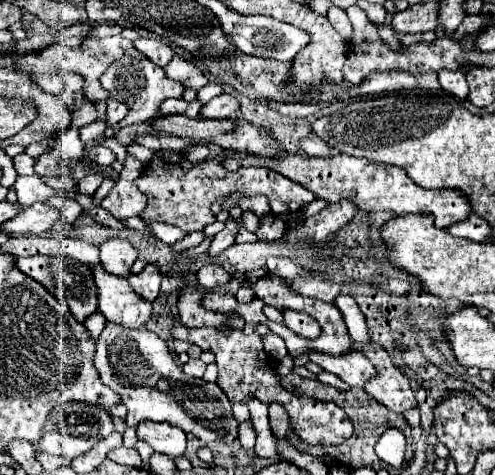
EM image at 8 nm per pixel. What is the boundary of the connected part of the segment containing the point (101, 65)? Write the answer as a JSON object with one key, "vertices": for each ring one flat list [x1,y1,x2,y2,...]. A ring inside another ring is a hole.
{"vertices":[[113,35,113,37,103,37,103,39,93,39,93,37,85,37,77,43,77,47,71,47,71,45,65,45,63,41,61,43,55,43,55,45,49,45,45,47,43,51,39,53,33,53,33,55,25,55,21,59,21,67,23,71,35,71,35,73,57,73,57,71,75,71,79,75,85,77,85,99,89,101,105,101,107,99,107,91,99,85,99,77,103,71,107,71,107,65,111,65,113,61,117,61,119,57,123,55,129,55,129,57,139,57,139,59,145,59,133,45,127,45,127,39,121,37,121,35]]}

